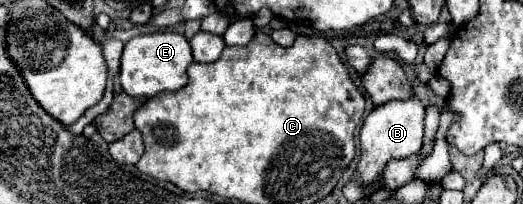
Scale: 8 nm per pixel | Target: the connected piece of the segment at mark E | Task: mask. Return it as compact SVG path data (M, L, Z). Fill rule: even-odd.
M161 30L153 34L139 34L131 38L121 54L121 68L119 78L121 86L129 96L151 98L161 92L179 90L187 84L187 66L193 62L189 40L171 30Z

